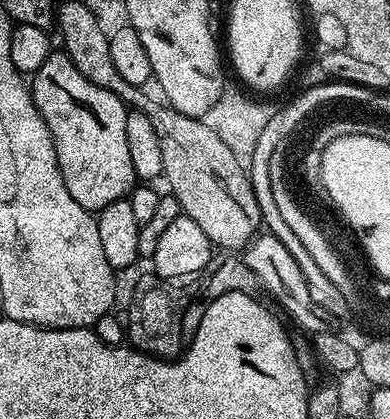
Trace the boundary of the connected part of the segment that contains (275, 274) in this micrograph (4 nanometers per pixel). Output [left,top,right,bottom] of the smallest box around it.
[243,232,334,334]

